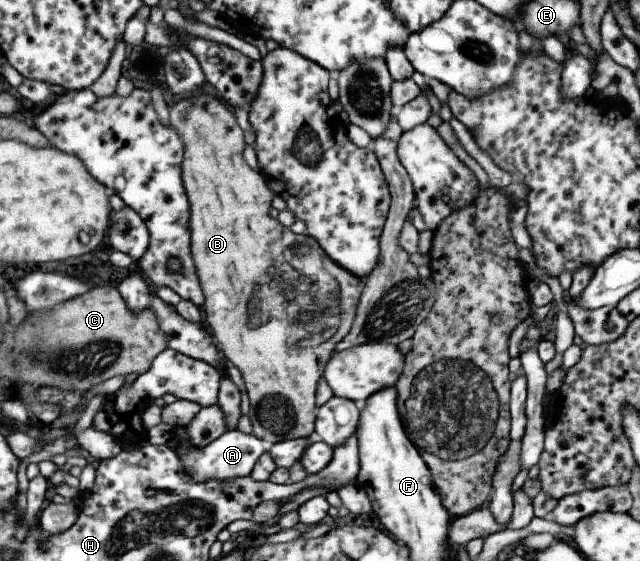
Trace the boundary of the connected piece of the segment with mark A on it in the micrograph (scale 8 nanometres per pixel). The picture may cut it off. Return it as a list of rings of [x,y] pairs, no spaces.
[[[239,429],[227,430],[204,448],[189,444],[176,445],[176,452],[182,468],[196,481],[232,480],[249,476],[262,453],[269,452],[272,445],[259,439],[255,434],[246,434]]]

